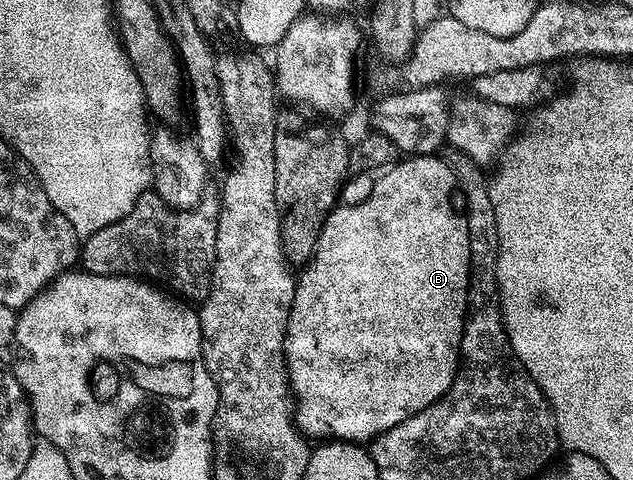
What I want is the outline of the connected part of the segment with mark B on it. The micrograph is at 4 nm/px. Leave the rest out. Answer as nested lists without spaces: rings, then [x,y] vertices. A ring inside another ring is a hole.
[[[441,155],[412,156],[402,158],[395,168],[390,168],[370,188],[370,196],[359,204],[346,204],[335,207],[328,214],[316,242],[314,257],[301,269],[294,289],[294,301],[288,318],[286,331],[286,375],[290,377],[290,390],[294,402],[294,422],[303,436],[314,442],[340,440],[352,444],[365,445],[382,436],[392,426],[400,426],[412,414],[420,414],[432,406],[452,386],[458,373],[462,330],[468,311],[470,294],[470,243],[466,217],[454,205],[456,181],[453,167],[441,160]]]

